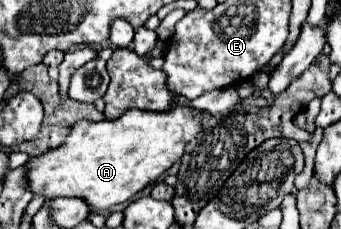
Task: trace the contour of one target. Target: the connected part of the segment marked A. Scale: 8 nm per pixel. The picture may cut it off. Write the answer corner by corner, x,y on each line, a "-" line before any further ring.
175,106
169,112
145,112
145,110
127,110
117,120
101,120
101,122
89,122
81,120
71,128
71,134
67,134
65,142
57,148
51,148
35,158
27,160
27,186
35,196
47,198
57,198
57,196
67,196
67,198
81,198
91,206
91,210
107,210
115,204
123,204
135,194
139,194
145,186
153,184
159,176
163,176
175,162
181,160
183,148
187,142
191,142
201,130
201,112
185,108
185,106

